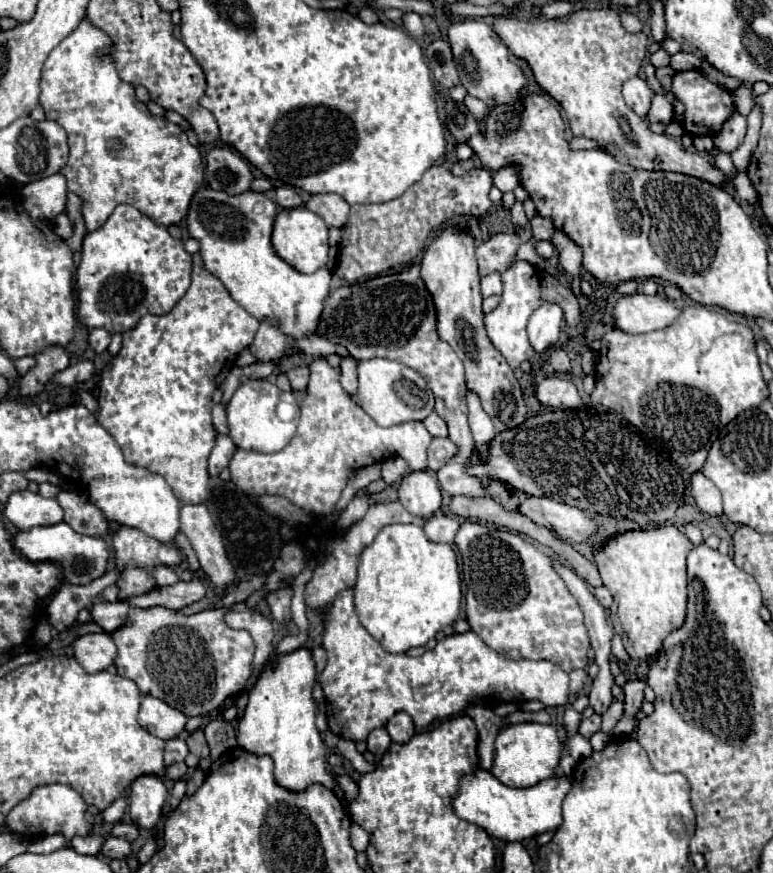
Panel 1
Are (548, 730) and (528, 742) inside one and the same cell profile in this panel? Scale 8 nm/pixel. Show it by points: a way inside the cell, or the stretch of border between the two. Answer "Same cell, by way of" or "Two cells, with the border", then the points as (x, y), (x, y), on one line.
Same cell, by way of (536, 743)

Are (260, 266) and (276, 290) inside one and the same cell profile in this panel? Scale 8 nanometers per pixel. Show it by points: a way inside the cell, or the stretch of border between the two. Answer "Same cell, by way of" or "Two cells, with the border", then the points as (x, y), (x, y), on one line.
Same cell, by way of (266, 278)

